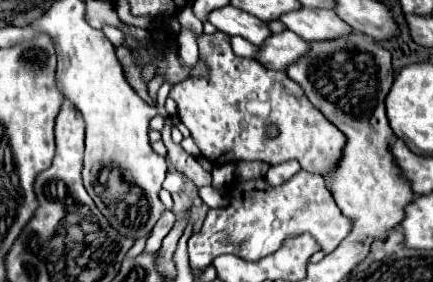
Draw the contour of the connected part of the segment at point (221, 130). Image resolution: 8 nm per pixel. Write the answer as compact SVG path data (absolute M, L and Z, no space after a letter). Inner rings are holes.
M227 33L201 35L199 59L209 67L207 75L189 77L177 83L169 97L177 103L177 117L191 131L201 155L213 165L227 165L239 161L265 161L271 165L297 159L309 173L327 175L339 165L345 135L305 97L305 91L275 69L265 69L255 59L245 59L233 53L231 37ZM267 125L279 127L279 137L269 139L263 129Z

